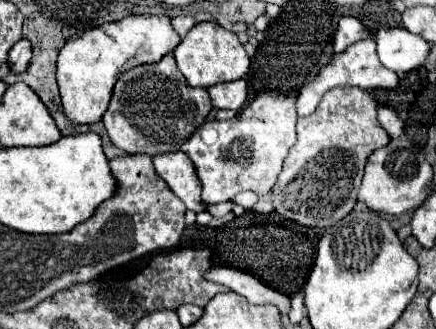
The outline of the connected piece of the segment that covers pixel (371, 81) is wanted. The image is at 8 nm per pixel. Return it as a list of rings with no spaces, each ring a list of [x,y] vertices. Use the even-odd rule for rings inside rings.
[[[367,37],[363,41],[353,43],[343,53],[335,53],[333,59],[319,71],[319,75],[301,89],[301,93],[297,97],[297,115],[299,117],[311,115],[315,111],[317,103],[321,101],[321,97],[327,91],[331,91],[333,87],[361,87],[365,91],[371,91],[371,89],[395,89],[397,83],[399,83],[397,75],[391,69],[383,67],[381,61],[377,59],[375,39],[373,37]]]

